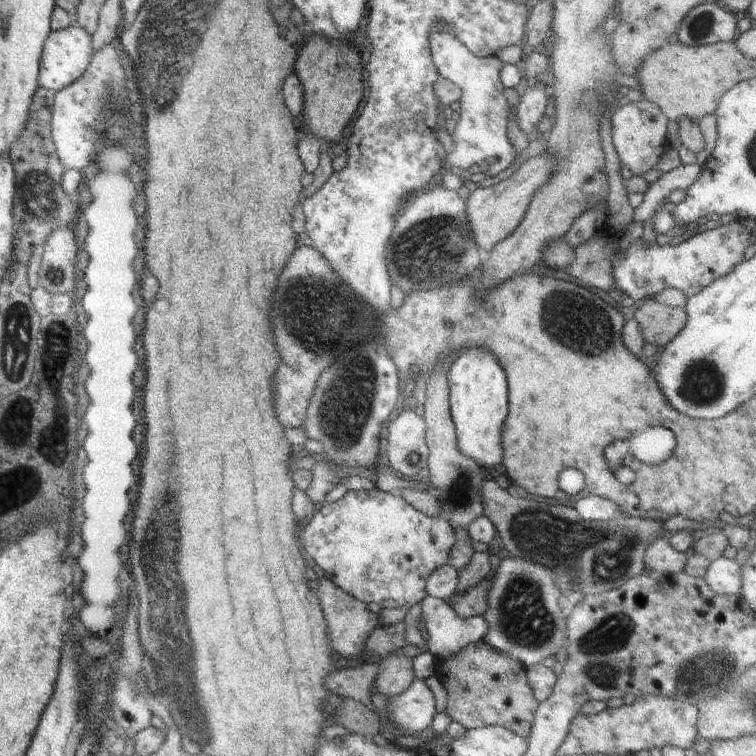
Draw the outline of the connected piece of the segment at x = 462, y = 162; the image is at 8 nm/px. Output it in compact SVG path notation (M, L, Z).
M438 21L431 26L429 45L439 76L451 80L461 90L460 119L456 123L450 123L454 126L451 133L455 142L454 150L450 154L442 152L443 160L464 175L468 168L479 166L481 172L488 177L496 176L507 169L516 157L516 151L509 143L506 134L511 106L506 88L500 81L503 62L494 55L479 57L470 52L468 47L456 37L453 28L444 21Z

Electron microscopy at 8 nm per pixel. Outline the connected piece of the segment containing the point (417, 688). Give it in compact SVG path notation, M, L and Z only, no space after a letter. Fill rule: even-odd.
M416 678L410 683L408 690L384 700L387 700L386 708L381 711L406 737L426 730L437 713L432 691L424 688L423 682Z

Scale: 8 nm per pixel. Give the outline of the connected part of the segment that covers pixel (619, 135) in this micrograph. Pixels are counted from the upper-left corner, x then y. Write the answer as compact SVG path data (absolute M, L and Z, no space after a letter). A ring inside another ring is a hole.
M646 99L623 102L612 116L612 140L621 164L640 176L655 168L658 159L669 146L666 138L668 122L660 108Z

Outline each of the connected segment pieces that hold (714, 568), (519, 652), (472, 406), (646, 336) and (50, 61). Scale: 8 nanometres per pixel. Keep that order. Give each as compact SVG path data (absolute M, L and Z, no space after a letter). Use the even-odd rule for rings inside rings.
M722 555L709 563L703 577L714 592L738 597L741 589L739 568L736 559Z
M505 553L496 572L491 576L491 585L487 590L487 607L483 619L488 623L488 630L483 641L492 650L510 660L523 664L525 668L555 656L560 648L566 648L568 642L568 612L557 603L560 589L556 586L556 575L549 566Z
M482 348L469 350L454 360L447 373L449 409L458 451L492 472L502 462L502 424L508 414L508 382L494 356Z
M647 300L636 311L633 319L637 322L644 342L651 342L659 348L665 347L684 328L687 312L682 307L671 307L656 300Z
M72 26L59 31L52 30L43 44L39 86L57 92L77 81L85 73L93 53L91 35L84 29Z

